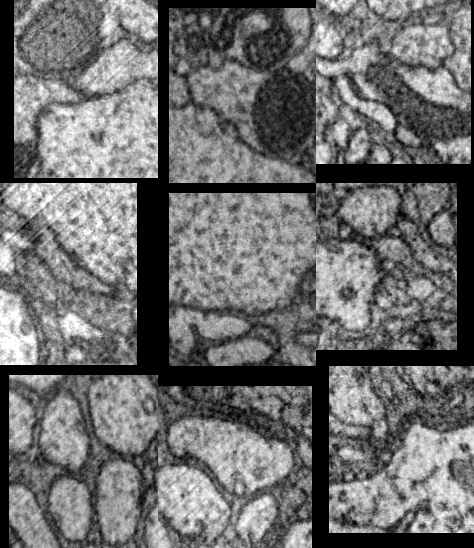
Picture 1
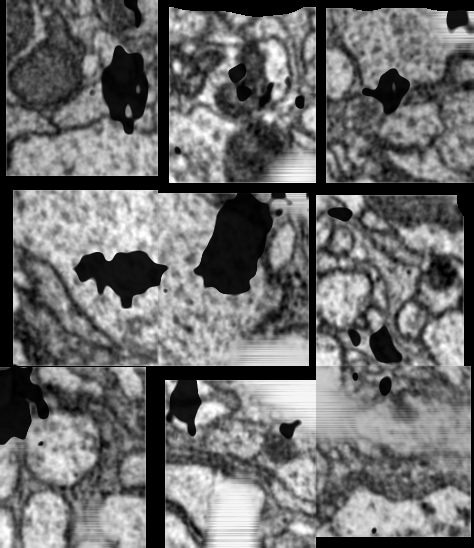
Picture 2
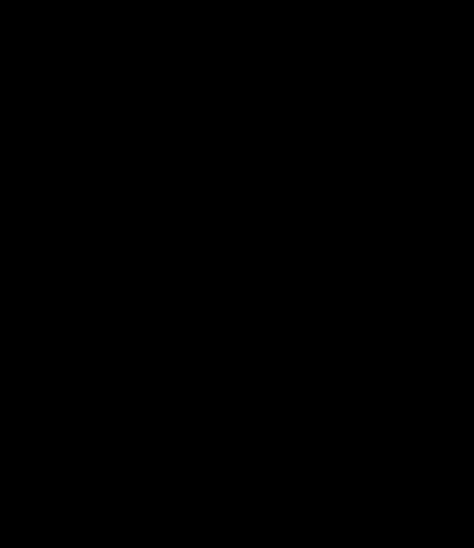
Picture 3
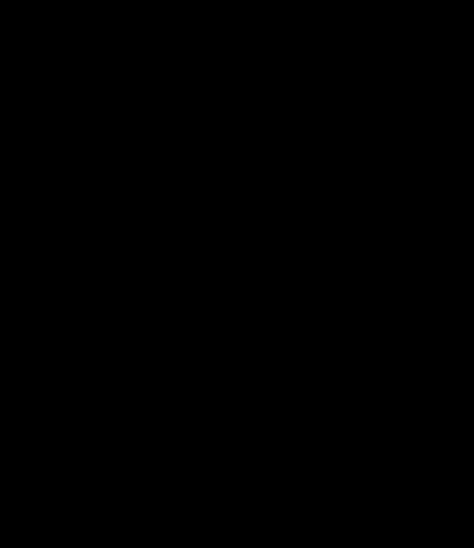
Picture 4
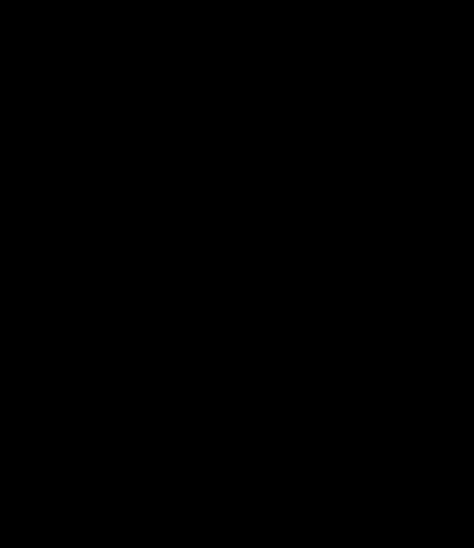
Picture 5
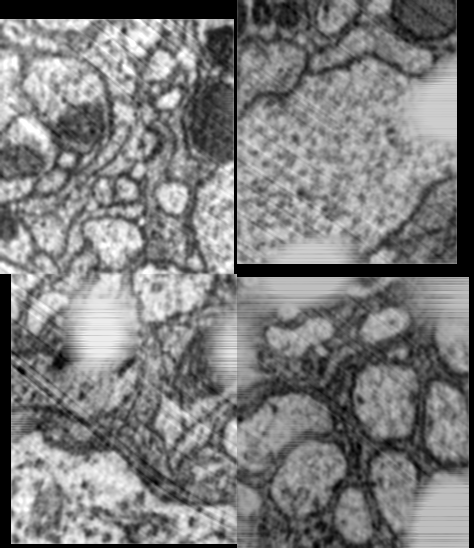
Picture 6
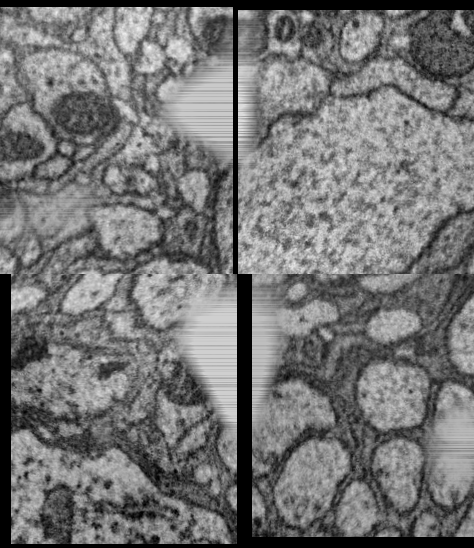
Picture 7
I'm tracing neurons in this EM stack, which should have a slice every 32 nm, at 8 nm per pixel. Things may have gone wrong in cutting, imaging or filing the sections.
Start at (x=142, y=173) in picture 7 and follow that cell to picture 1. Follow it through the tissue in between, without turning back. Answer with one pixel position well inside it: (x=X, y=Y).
(x=360, y=147)

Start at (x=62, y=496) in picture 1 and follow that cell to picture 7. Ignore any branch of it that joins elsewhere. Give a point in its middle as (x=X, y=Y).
(x=451, y=479)

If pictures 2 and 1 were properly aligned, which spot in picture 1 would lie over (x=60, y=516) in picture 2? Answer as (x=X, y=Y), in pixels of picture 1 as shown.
(x=133, y=487)

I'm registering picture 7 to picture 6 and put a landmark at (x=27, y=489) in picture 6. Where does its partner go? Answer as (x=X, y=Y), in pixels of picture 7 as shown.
(x=35, y=484)

